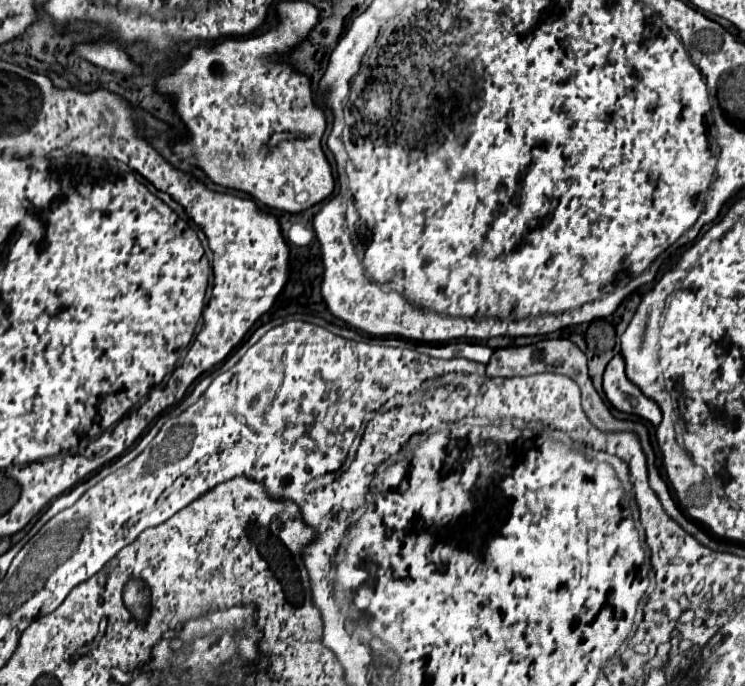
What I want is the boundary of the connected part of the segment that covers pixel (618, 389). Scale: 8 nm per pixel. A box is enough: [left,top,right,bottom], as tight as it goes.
[603,355,661,425]

